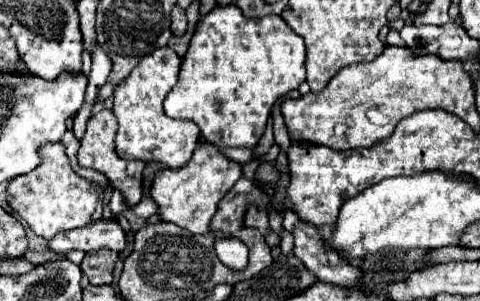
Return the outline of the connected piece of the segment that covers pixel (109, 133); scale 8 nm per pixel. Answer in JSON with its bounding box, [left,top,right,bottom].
[79,110,145,204]

